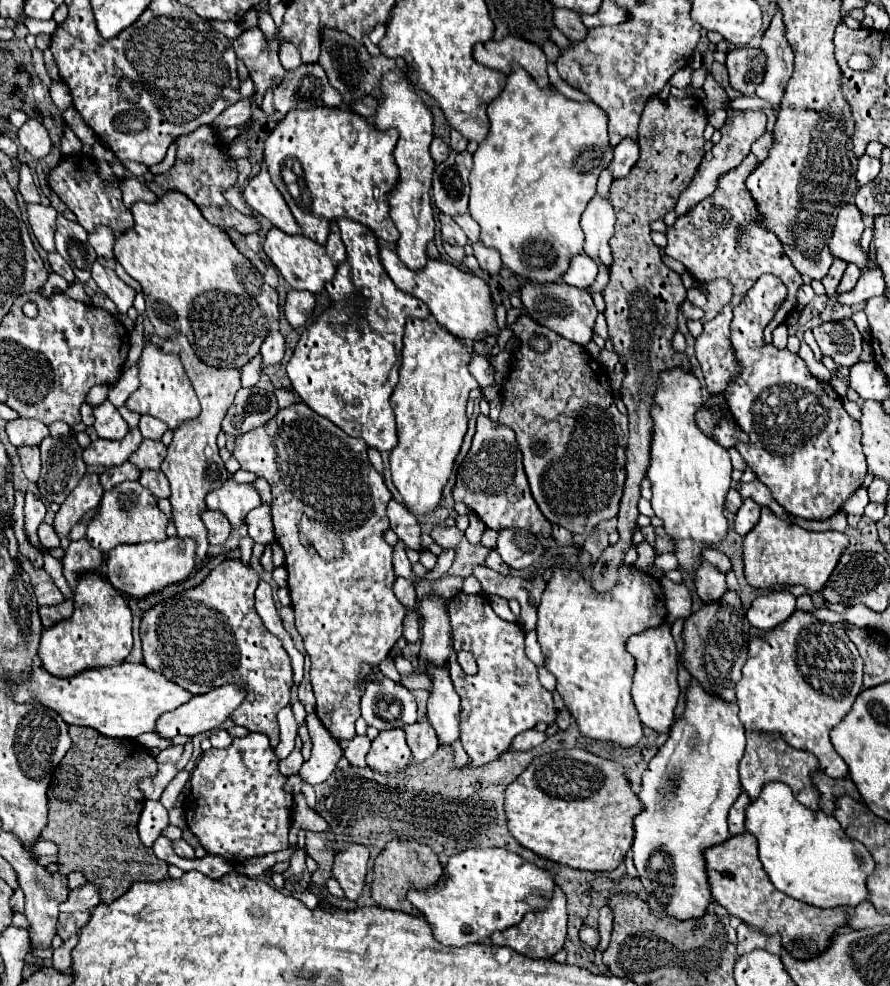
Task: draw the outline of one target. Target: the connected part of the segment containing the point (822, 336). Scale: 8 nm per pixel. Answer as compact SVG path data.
M852 320L826 322L812 330L824 356L830 356L838 366L852 368L862 352L862 334Z

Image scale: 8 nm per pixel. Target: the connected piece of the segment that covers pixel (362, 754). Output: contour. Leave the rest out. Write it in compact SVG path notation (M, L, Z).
M354 736L352 740L340 740L338 744L344 752L344 758L348 758L352 766L358 766L358 768L366 766L366 754L370 750L368 736Z

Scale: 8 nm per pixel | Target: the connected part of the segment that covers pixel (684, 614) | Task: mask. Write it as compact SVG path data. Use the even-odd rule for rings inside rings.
M668 578L660 580L664 596L666 596L666 608L668 608L668 622L674 622L676 618L688 618L692 614L692 598L684 584L670 582Z

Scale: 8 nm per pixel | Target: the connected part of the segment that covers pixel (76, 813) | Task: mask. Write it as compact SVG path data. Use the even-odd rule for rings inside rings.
M70 726L72 748L54 770L50 788L48 788L48 826L42 830L42 840L52 840L58 844L60 852L60 874L70 874L74 870L84 872L88 882L100 888L102 902L114 902L120 898L134 882L160 882L168 876L168 866L164 860L158 860L150 848L144 848L138 838L138 818L144 806L142 792L138 790L140 778L150 778L156 774L156 760L146 748L136 740L126 738L106 738L92 728Z

